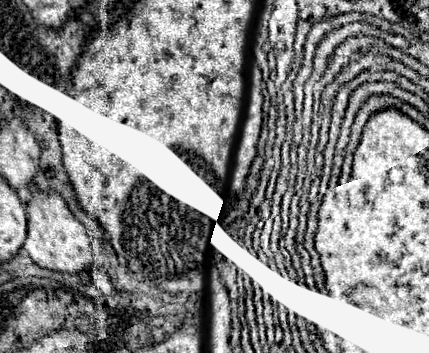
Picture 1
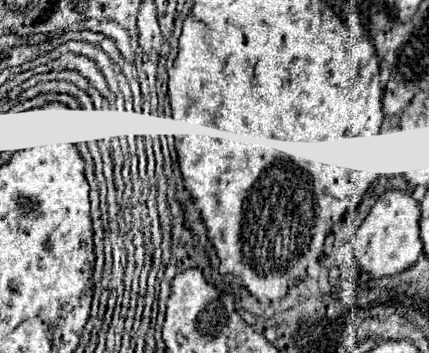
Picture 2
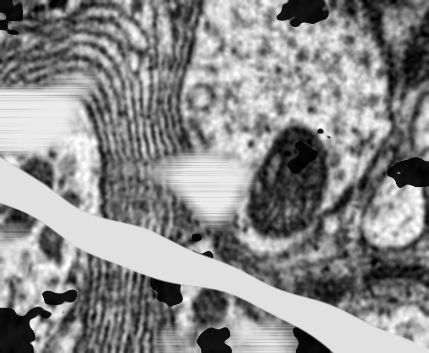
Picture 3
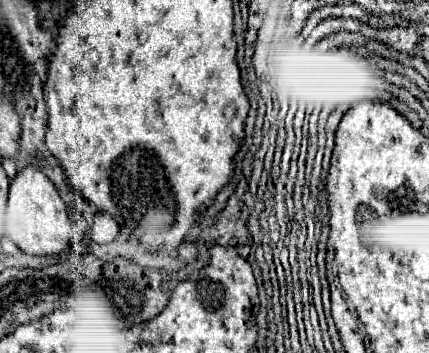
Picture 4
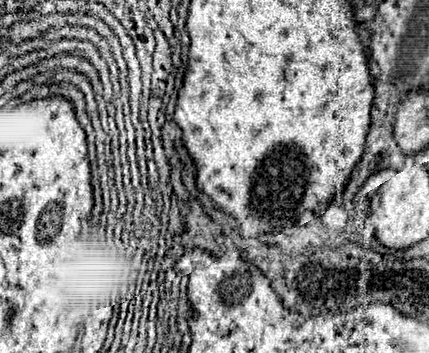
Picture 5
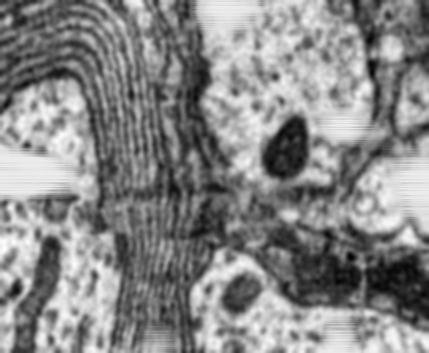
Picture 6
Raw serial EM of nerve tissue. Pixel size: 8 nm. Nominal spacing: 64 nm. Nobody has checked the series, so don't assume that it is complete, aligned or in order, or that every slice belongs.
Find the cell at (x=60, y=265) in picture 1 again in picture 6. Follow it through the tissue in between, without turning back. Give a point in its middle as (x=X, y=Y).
(x=377, y=208)

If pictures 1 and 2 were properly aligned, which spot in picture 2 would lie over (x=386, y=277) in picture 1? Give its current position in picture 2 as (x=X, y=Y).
(x=28, y=292)

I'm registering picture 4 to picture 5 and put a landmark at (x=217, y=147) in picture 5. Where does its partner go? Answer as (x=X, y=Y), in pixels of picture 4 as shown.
(x=198, y=142)

